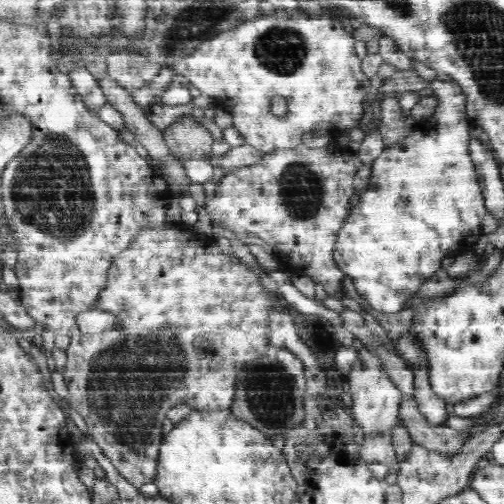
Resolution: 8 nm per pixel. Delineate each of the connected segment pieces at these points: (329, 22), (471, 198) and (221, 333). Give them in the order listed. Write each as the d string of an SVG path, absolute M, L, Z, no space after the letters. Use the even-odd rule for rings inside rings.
M276 10L276 12L270 14L270 16L262 16L262 18L244 22L242 26L236 26L236 28L232 28L226 32L223 31L213 38L204 40L196 47L194 52L188 54L184 59L180 59L179 62L176 62L172 67L164 68L172 69L176 77L183 77L190 83L195 92L206 94L216 100L216 108L232 114L232 126L242 133L245 144L253 146L256 150L261 150L265 155L266 153L278 150L278 148L295 149L301 142L304 132L311 133L316 132L316 130L326 130L326 132L330 134L337 135L345 130L355 128L363 118L365 101L368 94L370 94L371 80L364 75L361 67L362 60L355 54L355 40L352 38L352 35L348 34L348 32L344 30L344 27L342 27L342 17L332 16L332 18L328 18L328 16L308 16L308 14L302 14L302 12L292 12L292 14L288 14L288 12L284 12L284 10ZM278 94L280 94L282 98L286 98L288 108L290 108L288 118L284 118L282 122L280 122L280 118L272 116L270 110L268 110L268 106L271 106L270 100L272 100L274 96L278 96Z
M432 80L428 85L434 91L434 97L440 100L440 104L436 107L435 114L430 119L424 119L416 121L414 124L414 130L410 130L410 134L406 138L402 138L402 142L395 143L394 146L386 147L382 154L379 154L373 162L371 167L371 178L366 189L361 195L359 195L359 203L353 206L350 213L350 218L346 219L346 222L339 230L338 238L335 244L335 254L333 256L334 262L340 267L341 271L352 280L358 294L370 304L370 308L378 313L384 315L394 315L400 313L400 310L404 310L406 304L410 301L410 298L414 298L420 290L423 281L428 280L432 274L436 274L440 270L440 261L446 256L460 256L472 251L476 243L479 242L482 232L482 218L487 214L485 207L485 198L482 194L481 182L478 179L478 174L470 156L470 135L468 130L472 126L468 126L466 122L466 116L464 116L464 102L466 102L466 92L461 87L460 83L455 82L442 82L442 80Z
M182 222L166 223L164 229L142 229L136 238L112 262L108 273L105 289L99 294L99 299L93 309L112 313L117 325L104 331L102 346L70 346L70 362L63 370L64 381L68 388L71 406L85 420L90 437L103 450L116 470L132 486L140 488L142 484L152 482L157 473L159 448L164 438L162 421L167 418L167 412L180 402L185 402L194 410L229 410L234 400L234 384L236 376L242 372L246 364L261 357L270 356L274 349L267 340L268 315L276 308L276 296L268 292L260 282L258 274L250 267L241 263L232 255L222 253L218 246L217 236L205 236L195 233L192 226Z

